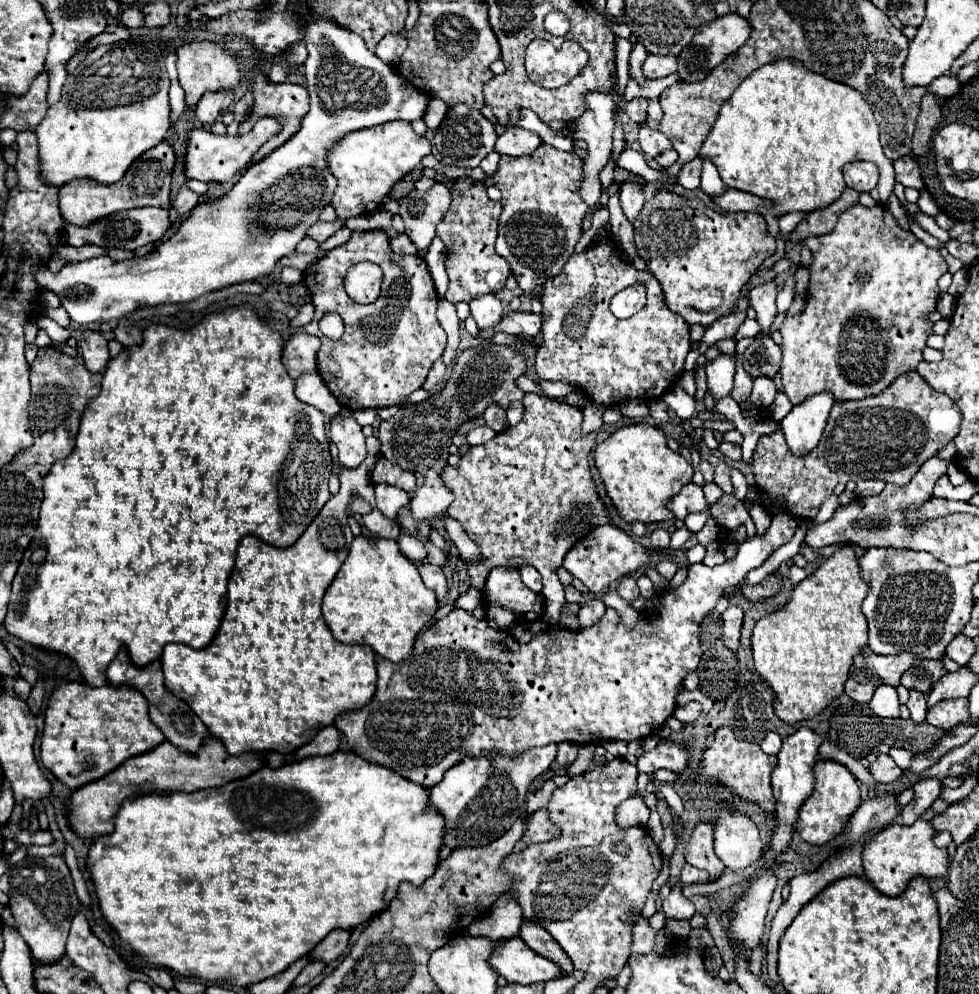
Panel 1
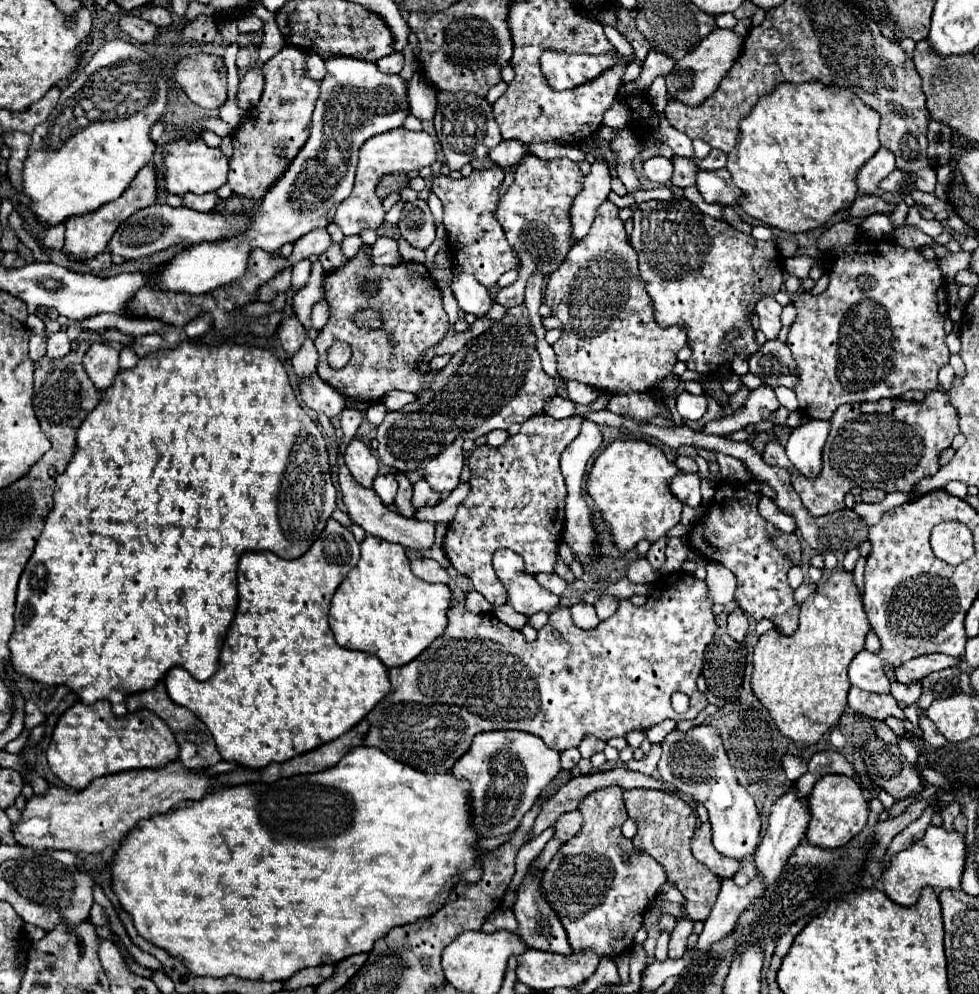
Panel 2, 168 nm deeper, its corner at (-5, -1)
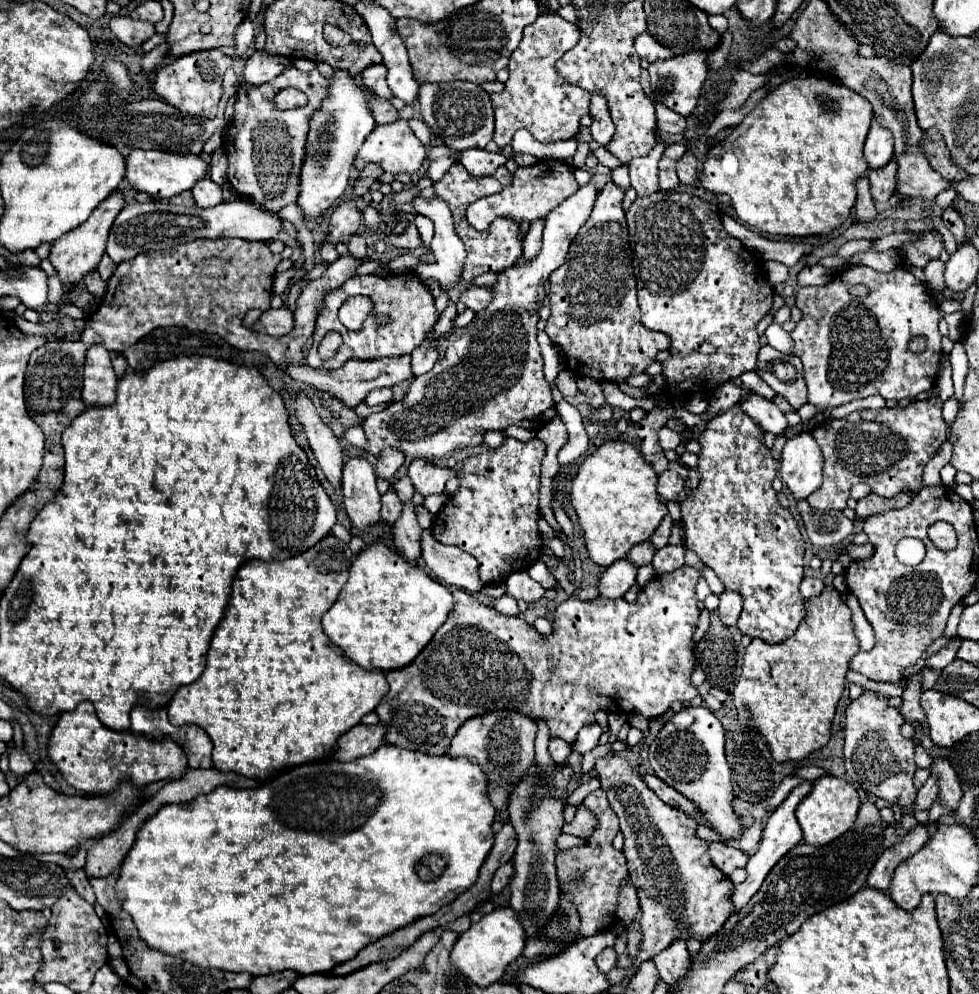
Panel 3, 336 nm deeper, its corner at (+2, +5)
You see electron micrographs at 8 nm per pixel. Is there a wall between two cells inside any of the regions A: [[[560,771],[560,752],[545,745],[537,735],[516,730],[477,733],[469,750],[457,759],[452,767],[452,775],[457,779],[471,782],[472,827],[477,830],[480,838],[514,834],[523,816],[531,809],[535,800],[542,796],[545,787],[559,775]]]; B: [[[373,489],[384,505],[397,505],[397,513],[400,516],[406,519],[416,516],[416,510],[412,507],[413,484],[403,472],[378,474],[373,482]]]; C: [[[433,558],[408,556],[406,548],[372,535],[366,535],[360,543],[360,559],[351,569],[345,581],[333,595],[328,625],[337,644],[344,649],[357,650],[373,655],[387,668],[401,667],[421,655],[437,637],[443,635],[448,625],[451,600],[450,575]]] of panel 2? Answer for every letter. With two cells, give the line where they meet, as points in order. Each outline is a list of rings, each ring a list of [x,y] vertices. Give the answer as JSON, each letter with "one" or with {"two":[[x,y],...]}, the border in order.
{"A":"one","B":{"two":[[394,471],[394,478],[397,481],[394,502]]},"C":{"two":[[408,556],[410,569],[419,578],[429,582],[447,584]]}}

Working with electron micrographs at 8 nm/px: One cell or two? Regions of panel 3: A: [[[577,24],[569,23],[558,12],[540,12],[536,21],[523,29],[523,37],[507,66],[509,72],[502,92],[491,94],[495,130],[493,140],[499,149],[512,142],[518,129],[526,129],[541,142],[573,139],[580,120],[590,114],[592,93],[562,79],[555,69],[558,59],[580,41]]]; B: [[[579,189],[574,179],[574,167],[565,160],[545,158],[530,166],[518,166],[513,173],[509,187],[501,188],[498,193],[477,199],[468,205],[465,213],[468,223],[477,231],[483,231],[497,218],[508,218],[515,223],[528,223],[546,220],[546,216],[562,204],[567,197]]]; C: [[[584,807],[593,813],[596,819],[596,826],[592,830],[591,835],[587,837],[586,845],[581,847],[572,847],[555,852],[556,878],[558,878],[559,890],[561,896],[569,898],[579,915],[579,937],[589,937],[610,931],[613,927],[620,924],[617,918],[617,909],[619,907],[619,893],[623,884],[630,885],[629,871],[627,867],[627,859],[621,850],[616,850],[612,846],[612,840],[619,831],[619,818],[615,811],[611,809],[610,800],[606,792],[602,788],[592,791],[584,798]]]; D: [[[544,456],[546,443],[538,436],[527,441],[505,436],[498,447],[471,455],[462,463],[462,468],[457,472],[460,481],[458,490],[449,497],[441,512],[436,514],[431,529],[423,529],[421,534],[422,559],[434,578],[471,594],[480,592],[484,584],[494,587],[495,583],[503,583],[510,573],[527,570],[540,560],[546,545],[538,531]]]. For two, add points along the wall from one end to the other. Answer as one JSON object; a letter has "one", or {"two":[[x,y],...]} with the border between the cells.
{"A":"one","B":"one","C":"one","D":{"two":[[431,529],[430,532],[438,540],[458,546],[476,560],[478,577],[483,584]]}}

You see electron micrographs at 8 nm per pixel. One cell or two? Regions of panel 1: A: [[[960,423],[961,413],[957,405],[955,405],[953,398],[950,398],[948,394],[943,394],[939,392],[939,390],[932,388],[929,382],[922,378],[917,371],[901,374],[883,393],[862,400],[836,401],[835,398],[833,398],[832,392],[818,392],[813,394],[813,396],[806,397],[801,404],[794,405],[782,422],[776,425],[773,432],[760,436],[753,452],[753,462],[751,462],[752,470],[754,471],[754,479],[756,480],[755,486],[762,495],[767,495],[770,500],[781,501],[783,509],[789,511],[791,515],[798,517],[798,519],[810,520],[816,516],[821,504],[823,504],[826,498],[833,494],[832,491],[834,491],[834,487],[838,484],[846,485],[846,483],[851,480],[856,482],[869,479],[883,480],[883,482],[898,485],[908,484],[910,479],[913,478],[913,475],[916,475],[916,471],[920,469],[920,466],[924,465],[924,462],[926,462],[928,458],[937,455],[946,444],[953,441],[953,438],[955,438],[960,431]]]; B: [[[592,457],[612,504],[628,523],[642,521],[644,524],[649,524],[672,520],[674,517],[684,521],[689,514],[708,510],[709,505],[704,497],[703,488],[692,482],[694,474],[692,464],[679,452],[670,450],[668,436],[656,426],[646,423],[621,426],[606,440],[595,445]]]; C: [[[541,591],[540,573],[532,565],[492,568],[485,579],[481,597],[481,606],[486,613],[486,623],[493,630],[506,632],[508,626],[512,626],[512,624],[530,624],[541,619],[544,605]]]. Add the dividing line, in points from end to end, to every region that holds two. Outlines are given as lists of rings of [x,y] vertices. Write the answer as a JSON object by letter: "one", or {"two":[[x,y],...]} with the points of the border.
{"A":{"two":[[836,401],[830,410],[817,443],[806,453],[795,455],[789,449],[779,424]]},"B":{"two":[[691,481],[673,494],[666,502],[666,507],[674,516]]},"C":{"two":[[517,567],[516,569],[521,581],[534,592],[540,593]]}}

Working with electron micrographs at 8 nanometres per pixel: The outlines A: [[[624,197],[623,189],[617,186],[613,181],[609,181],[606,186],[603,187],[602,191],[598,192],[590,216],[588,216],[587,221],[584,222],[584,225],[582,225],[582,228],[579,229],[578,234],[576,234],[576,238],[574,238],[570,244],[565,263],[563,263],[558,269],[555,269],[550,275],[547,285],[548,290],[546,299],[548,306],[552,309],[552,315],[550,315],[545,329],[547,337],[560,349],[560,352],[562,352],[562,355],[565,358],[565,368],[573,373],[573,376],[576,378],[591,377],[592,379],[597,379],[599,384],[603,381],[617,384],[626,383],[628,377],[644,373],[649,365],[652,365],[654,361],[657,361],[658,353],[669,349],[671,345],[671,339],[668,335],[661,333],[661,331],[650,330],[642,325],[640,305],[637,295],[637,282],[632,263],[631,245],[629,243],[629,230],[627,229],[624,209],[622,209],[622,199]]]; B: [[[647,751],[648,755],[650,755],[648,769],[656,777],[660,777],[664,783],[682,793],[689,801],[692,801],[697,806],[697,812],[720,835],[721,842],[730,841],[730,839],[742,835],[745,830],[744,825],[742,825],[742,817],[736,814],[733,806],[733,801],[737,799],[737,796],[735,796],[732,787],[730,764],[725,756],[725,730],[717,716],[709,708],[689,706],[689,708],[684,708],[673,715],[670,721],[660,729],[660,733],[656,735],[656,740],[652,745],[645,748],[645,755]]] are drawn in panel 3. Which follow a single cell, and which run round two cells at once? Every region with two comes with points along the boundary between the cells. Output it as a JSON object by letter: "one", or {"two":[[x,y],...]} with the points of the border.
{"A":"one","B":"one"}

